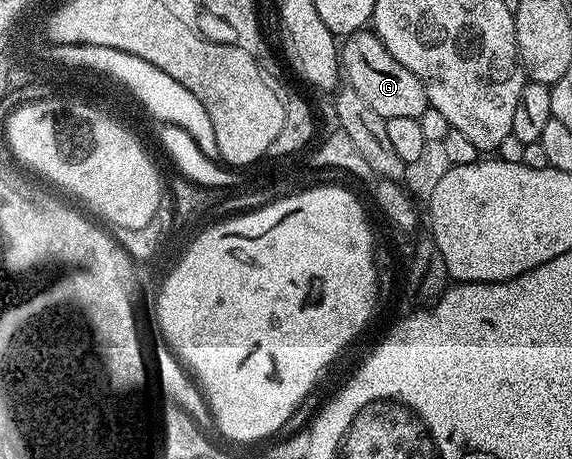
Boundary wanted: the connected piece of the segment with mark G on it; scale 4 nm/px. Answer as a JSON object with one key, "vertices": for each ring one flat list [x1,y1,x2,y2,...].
{"vertices":[[368,28,360,29,358,33,344,38,339,49,339,69,347,80,348,88,359,91,363,99,374,111,384,117,407,115,408,117,424,118,430,112,427,91,420,77,411,75,391,51,379,40,377,34]]}

